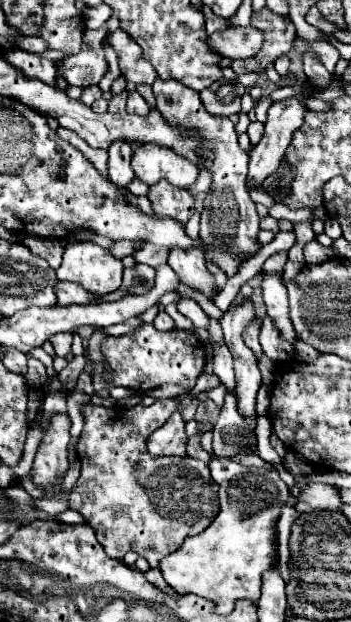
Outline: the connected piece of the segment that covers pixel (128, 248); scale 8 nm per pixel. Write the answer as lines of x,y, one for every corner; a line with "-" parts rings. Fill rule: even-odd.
117,241
117,243
113,243
113,247
111,247
111,253
115,255
115,257
119,257
119,259
123,259
125,255
131,255
137,247
141,247
143,243
131,243
131,241

